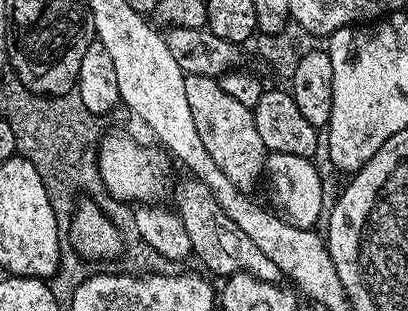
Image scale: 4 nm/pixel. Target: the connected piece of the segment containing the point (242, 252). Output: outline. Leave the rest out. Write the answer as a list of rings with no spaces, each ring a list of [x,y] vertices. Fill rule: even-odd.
[[[186,179],[177,188],[175,211],[180,216],[183,226],[187,226],[192,255],[198,256],[215,275],[221,276],[220,278],[234,276],[236,272],[249,272],[252,276],[258,276],[260,280],[280,281],[283,275],[279,267],[275,266],[238,226],[232,224],[220,209],[219,203],[211,196],[207,186],[197,179]]]

